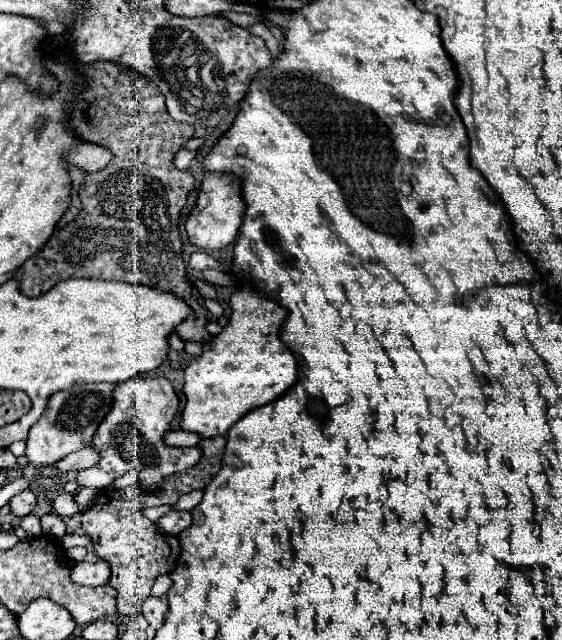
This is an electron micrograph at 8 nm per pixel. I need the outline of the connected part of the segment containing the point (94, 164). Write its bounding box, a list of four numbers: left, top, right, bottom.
[69,143,111,173]

